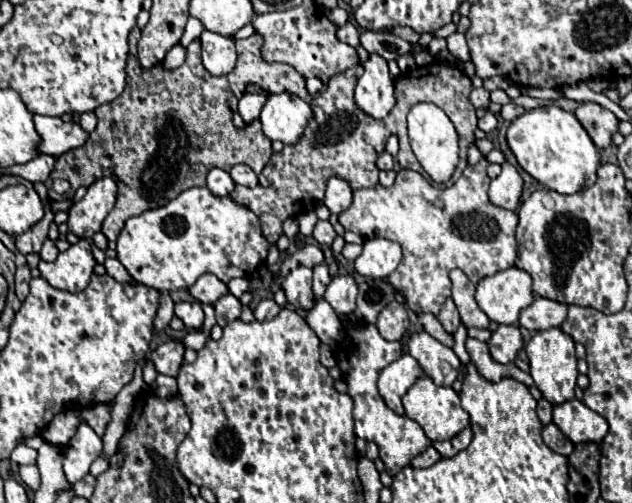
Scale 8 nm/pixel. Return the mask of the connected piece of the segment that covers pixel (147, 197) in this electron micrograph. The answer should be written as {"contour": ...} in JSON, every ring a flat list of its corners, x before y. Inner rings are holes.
{"contour":[[134,27,128,37,128,83,122,95,94,111,98,117,98,127,90,133,90,139,84,147,68,151,56,159,54,179,66,179,70,183,70,191,58,195,52,189,52,175,44,183,48,187,50,199,54,201,72,199,80,185,88,187,96,177,112,175,116,181,122,181,124,185,138,191,138,197,142,199,120,199,112,215,104,219,102,233,108,237,108,241,118,239,124,223,130,217,162,207,186,189,202,187,206,183,206,173,214,167,230,171,232,165,244,163,254,173,260,173,266,167,274,151,272,141,260,131,260,125,250,123,242,129,236,129,232,123,232,99,242,97,252,81,260,81,260,87,268,93,288,91,303,100,308,99,306,79,292,65,270,63,262,57,264,39,258,33,236,41,238,63,234,71,224,77,214,77,204,69,199,39,186,49,186,61,178,69,166,71,162,65,156,65,144,71,136,61,138,39,140,29],[144,115,150,115,150,119,144,119],[218,147,224,147,224,153]]}

